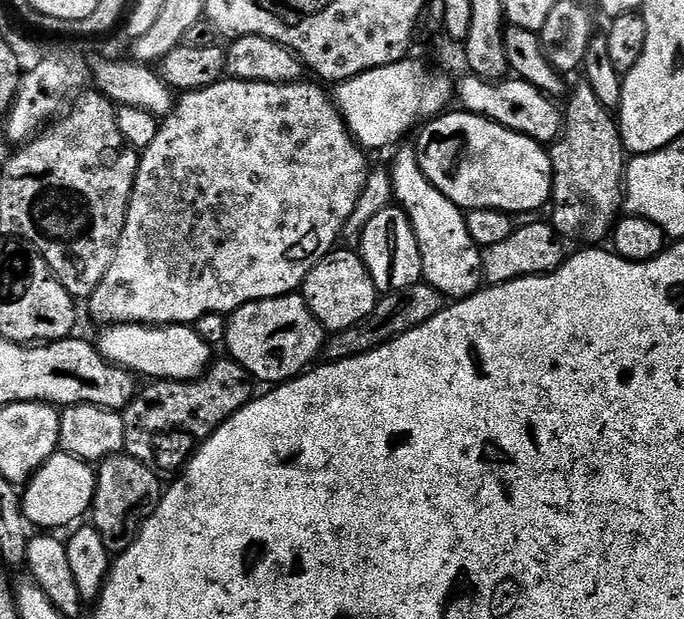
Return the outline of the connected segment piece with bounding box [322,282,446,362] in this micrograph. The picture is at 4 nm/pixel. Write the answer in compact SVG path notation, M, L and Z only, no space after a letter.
M423 282L406 286L406 290L381 295L376 301L376 309L361 324L341 332L333 332L327 337L322 349L323 359L335 362L351 356L364 356L367 352L373 352L375 348L380 348L391 340L397 340L402 334L430 322L430 318L438 315L445 306L445 296L438 289L431 288Z

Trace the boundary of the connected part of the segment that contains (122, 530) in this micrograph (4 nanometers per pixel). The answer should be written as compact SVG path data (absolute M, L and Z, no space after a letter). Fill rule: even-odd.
M121 454L103 461L96 468L96 493L90 509L90 524L106 542L109 554L124 552L136 540L145 522L156 513L162 495L161 477L133 456Z

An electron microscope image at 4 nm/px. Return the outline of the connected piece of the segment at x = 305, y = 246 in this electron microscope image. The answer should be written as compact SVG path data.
M225 78L219 80L214 86L206 86L202 90L194 90L193 92L183 93L175 101L172 113L163 117L158 134L154 138L154 142L150 142L148 148L143 149L140 165L136 171L136 181L134 182L134 190L132 197L128 203L128 213L126 214L126 222L122 230L122 238L118 242L118 250L114 254L114 262L110 262L110 270L106 270L106 278L102 278L102 282L98 286L98 290L94 290L94 294L87 301L86 307L92 311L94 319L100 323L100 326L109 324L151 324L153 326L163 326L165 324L186 324L195 325L196 321L201 320L208 312L219 312L221 314L231 314L237 312L242 306L246 306L255 300L269 300L270 298L278 298L295 293L297 289L304 283L304 279L310 274L310 270L320 259L337 247L336 239L341 239L344 231L344 223L350 218L350 214L354 214L354 206L358 206L358 198L362 194L362 190L368 181L370 171L370 163L366 157L365 149L353 140L351 134L348 133L348 126L344 121L339 109L336 108L335 99L331 95L328 96L319 88L321 85L308 84L309 82L301 82L298 84L271 84L270 82L246 82L245 80L233 80Z

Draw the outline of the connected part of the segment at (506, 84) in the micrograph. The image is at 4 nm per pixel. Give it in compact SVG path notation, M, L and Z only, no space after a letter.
M464 74L460 81L455 81L454 100L463 111L485 116L498 126L514 130L526 138L534 138L545 146L551 145L560 136L562 112L557 101L545 96L525 80L505 78L499 82L489 82L480 76Z

